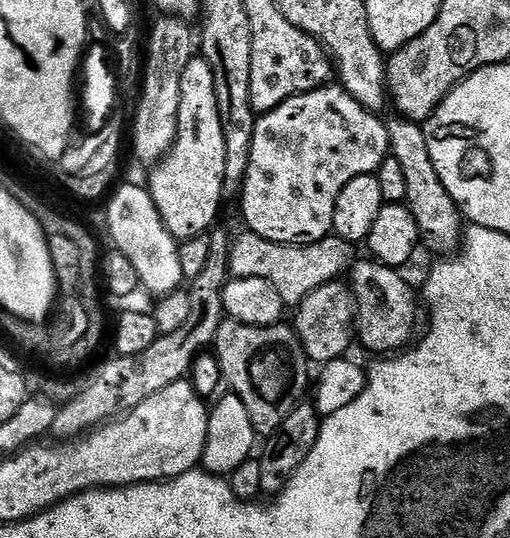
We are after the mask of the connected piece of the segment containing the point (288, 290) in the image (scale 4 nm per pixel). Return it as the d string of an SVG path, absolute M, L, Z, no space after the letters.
M252 232L244 233L239 235L238 238L236 235L235 241L232 243L229 252L230 275L234 278L258 278L259 280L267 280L281 293L286 304L300 304L312 290L317 290L320 286L336 283L336 278L341 273L342 277L350 269L351 263L355 258L355 255L353 255L354 247L336 236L330 236L318 242L307 244L306 246L284 246L278 242L263 240L263 236Z

